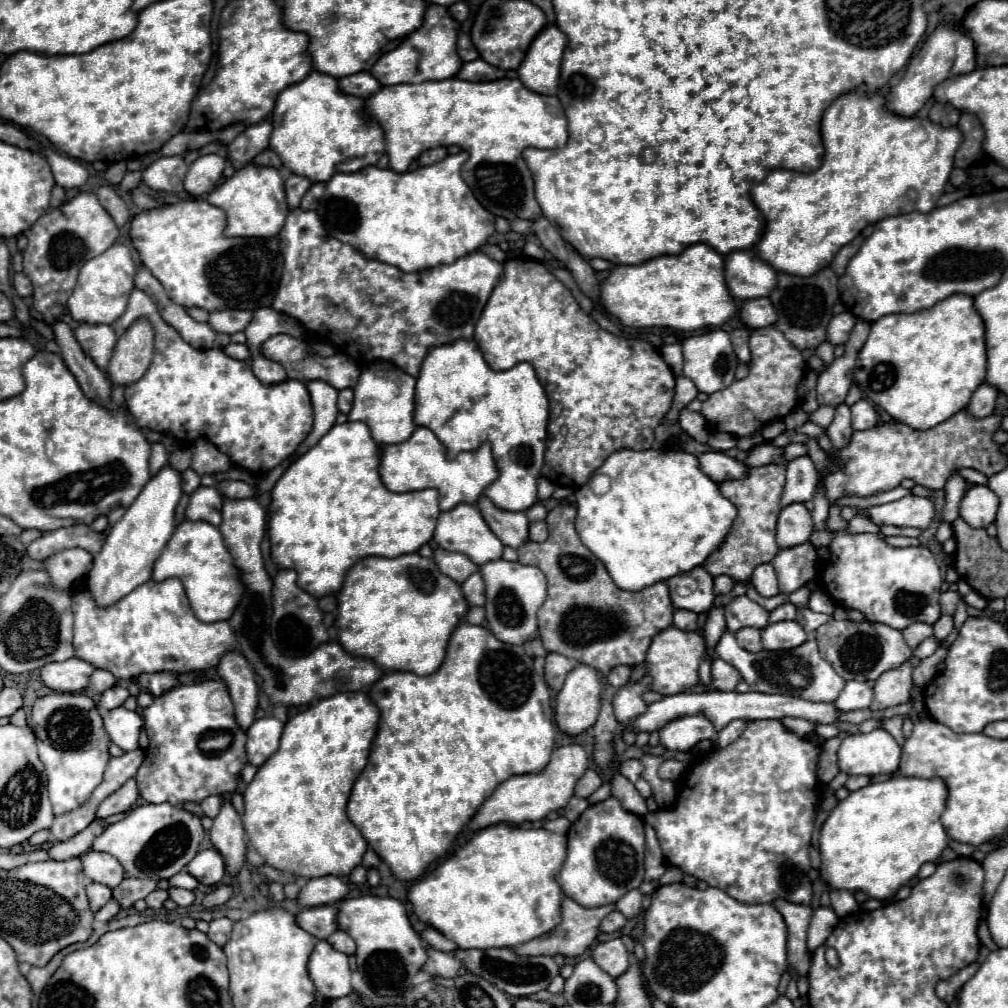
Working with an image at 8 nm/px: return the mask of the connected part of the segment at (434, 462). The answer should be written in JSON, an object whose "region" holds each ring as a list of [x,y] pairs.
{"region":[[[416,427],[414,435],[406,443],[380,447],[380,477],[388,491],[406,493],[418,489],[436,489],[440,493],[440,511],[448,511],[458,503],[476,503],[484,487],[488,487],[496,477],[496,465],[490,453],[490,445],[484,443],[478,451],[462,451],[458,455],[448,455],[444,445],[428,427]]]}

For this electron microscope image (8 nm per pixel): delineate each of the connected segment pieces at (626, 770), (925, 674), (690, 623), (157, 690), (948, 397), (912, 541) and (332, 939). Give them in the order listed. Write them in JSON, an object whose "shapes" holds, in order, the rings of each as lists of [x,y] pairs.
{"shapes":[[[[628,759],[628,761],[620,763],[618,771],[620,771],[626,779],[630,779],[632,783],[636,783],[636,781],[640,779],[640,773],[642,773],[642,763],[640,763],[638,759]]],[[[938,647],[934,655],[926,657],[916,669],[914,669],[914,683],[920,687],[926,687],[936,677],[936,665],[946,659],[946,647]]],[[[676,609],[674,611],[674,627],[682,631],[699,631],[697,624],[698,615],[686,609]]],[[[162,671],[162,673],[142,673],[142,675],[136,677],[136,681],[138,681],[138,685],[144,691],[148,691],[154,697],[158,697],[158,695],[162,695],[162,693],[166,693],[166,691],[170,691],[170,689],[174,689],[174,687],[180,685],[178,675],[176,673],[170,673],[170,671]]],[[[952,295],[938,305],[918,311],[884,315],[872,323],[870,335],[858,353],[854,377],[868,401],[884,409],[894,421],[912,429],[926,431],[966,409],[972,393],[984,383],[986,375],[986,345],[984,323],[974,309],[972,297]]],[[[885,537],[885,541],[891,546],[891,547],[908,547],[908,546],[919,546],[920,542],[917,538],[911,538],[911,537]]],[[[334,931],[330,937],[328,937],[328,943],[336,949],[336,951],[342,951],[346,955],[352,955],[356,951],[356,943],[352,941],[350,935],[346,935],[344,931]]]]}

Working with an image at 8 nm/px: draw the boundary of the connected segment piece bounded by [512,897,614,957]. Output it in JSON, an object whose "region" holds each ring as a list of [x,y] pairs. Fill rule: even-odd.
{"region":[[[566,897],[562,901],[562,921],[560,921],[560,925],[556,925],[550,935],[536,937],[528,943],[522,943],[522,945],[514,947],[512,951],[518,951],[518,955],[556,955],[556,953],[560,953],[564,957],[578,957],[594,943],[594,939],[598,935],[598,925],[610,911],[614,911],[614,905],[588,909],[588,907],[582,907],[576,901]]]}

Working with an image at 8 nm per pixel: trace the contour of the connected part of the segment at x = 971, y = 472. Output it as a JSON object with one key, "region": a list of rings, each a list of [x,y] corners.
{"region":[[[958,469],[956,471],[958,475],[962,475],[968,483],[976,483],[976,485],[984,485],[986,481],[988,481],[988,477],[986,475],[982,475],[982,473],[978,473],[976,469]]]}

